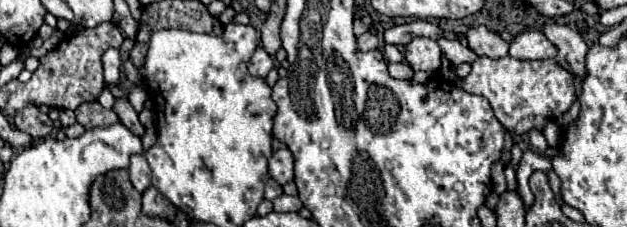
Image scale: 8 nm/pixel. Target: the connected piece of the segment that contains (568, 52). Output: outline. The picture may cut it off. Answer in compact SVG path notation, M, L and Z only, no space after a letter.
M557 21L547 23L543 33L559 49L559 53L555 57L557 65L561 65L571 75L583 79L587 75L587 71L585 71L585 55L589 51L589 47L583 41L583 37L575 29L567 27L563 23L557 23Z

